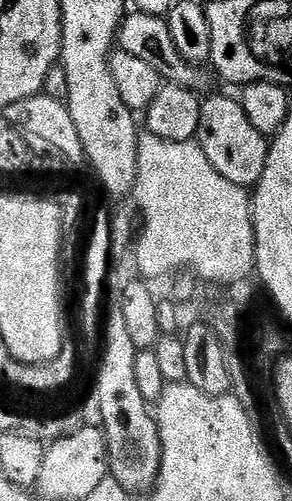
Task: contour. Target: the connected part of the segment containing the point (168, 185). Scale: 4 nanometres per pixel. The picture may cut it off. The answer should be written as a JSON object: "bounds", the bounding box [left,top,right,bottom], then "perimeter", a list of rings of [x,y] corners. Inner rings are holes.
{"bounds":[134,134,256,285],"perimeter":[[[141,134],[138,141],[138,177],[134,200],[144,214],[144,232],[139,232],[134,243],[136,267],[144,275],[171,276],[184,268],[198,275],[206,284],[224,283],[231,285],[243,272],[248,271],[250,262],[256,262],[256,234],[252,224],[252,205],[247,190],[234,181],[226,181],[202,153],[200,144],[162,141],[162,137]]]}

